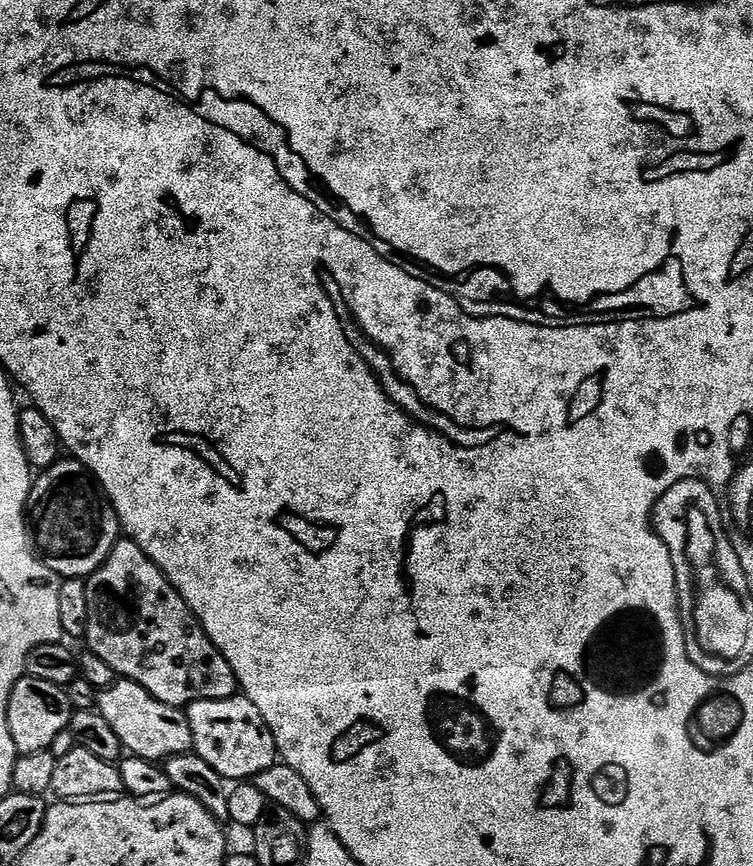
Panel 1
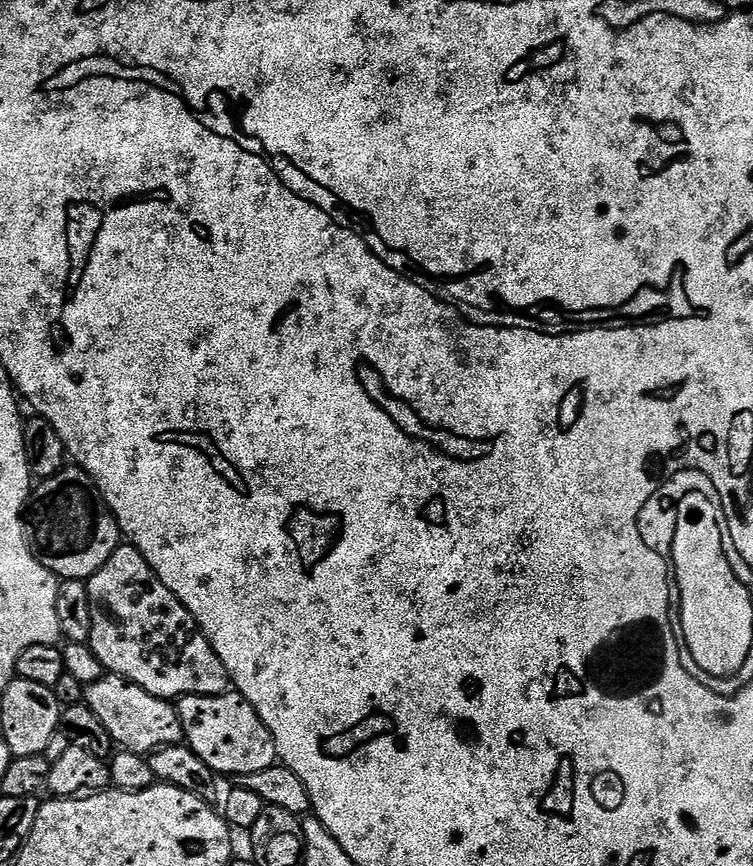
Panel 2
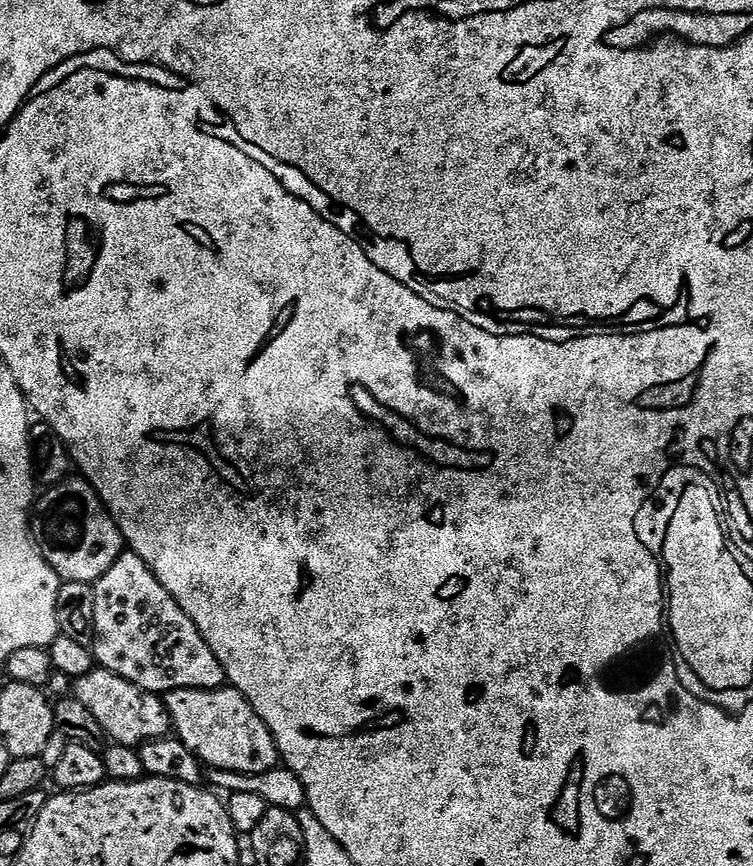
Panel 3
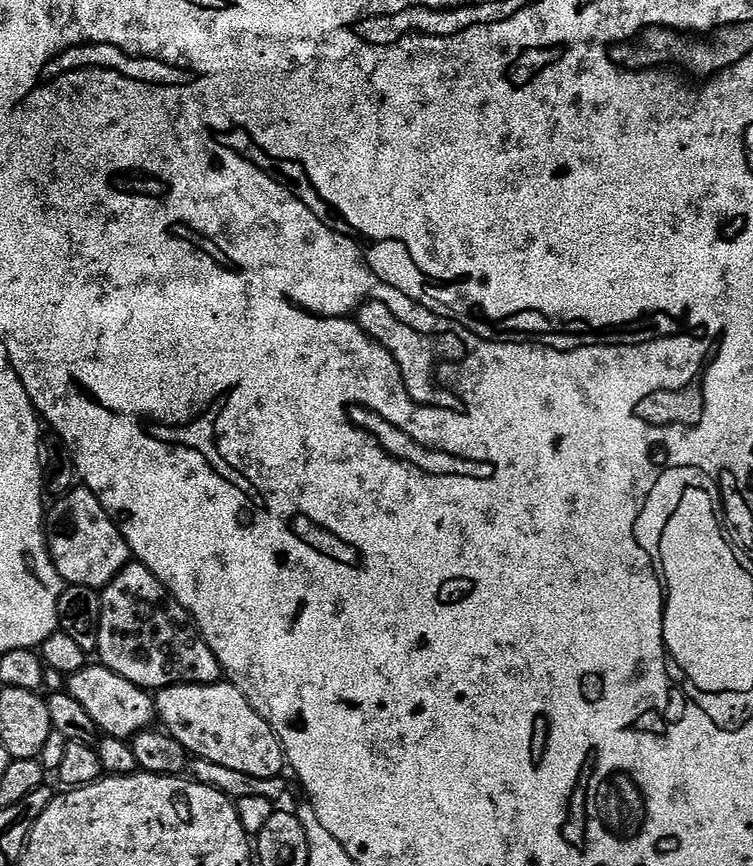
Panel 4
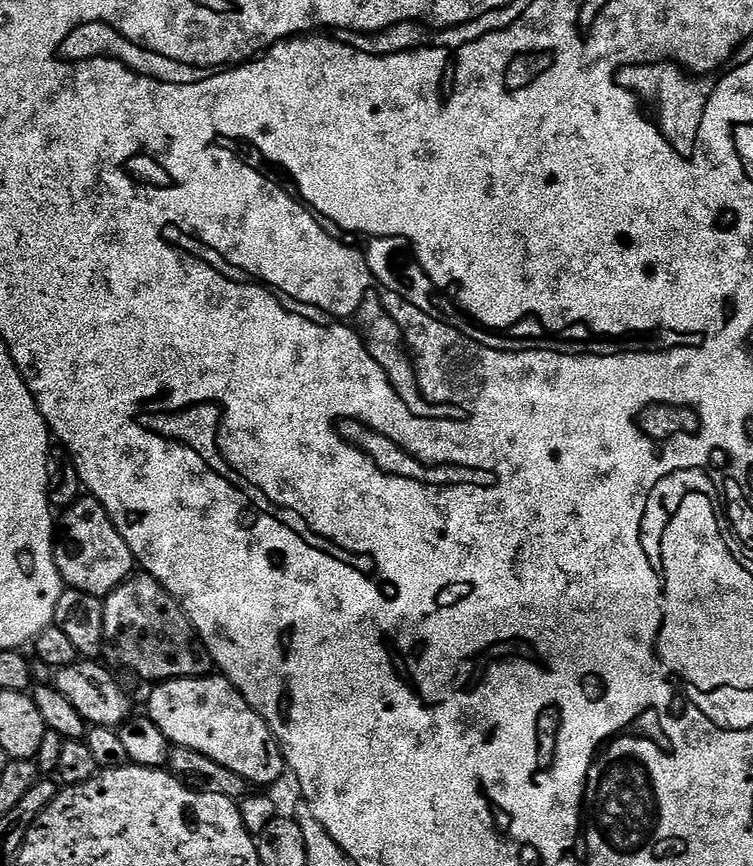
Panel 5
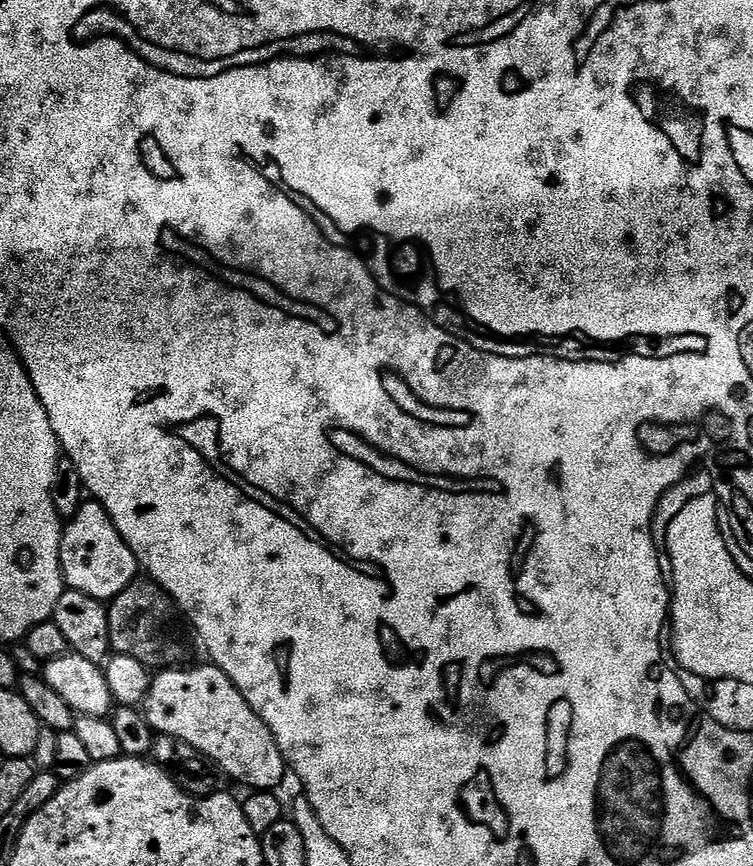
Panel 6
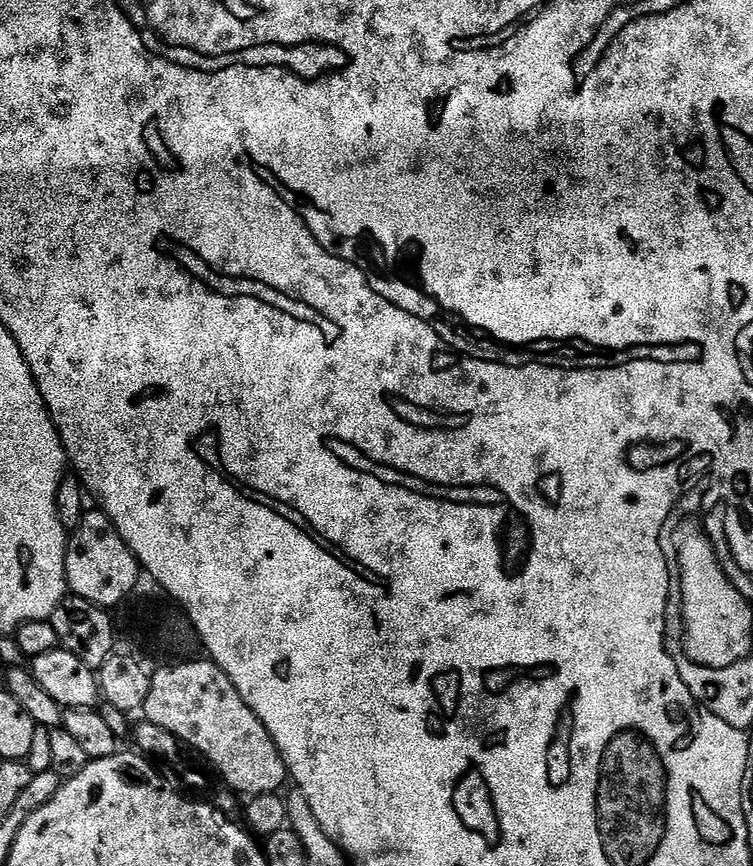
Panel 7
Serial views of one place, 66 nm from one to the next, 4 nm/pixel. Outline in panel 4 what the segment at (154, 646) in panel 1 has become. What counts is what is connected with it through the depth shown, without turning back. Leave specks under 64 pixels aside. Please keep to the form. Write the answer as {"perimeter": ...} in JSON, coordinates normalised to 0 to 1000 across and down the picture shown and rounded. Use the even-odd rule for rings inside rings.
{"perimeter":[[[173,649],[133,684],[131,766],[186,794],[211,797],[227,790],[286,790],[295,773],[266,734],[255,712],[185,649]]]}

